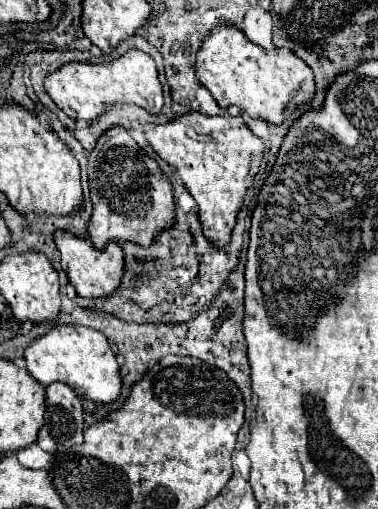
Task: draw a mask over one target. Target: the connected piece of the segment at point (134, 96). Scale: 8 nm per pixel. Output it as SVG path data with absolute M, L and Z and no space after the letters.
M132 49L124 57L104 63L104 65L92 65L92 63L68 63L60 71L50 73L44 83L50 99L58 105L60 111L64 111L70 119L78 121L94 121L100 115L106 113L108 105L114 103L134 103L152 115L158 115L164 105L162 85L158 81L158 69L150 55Z

